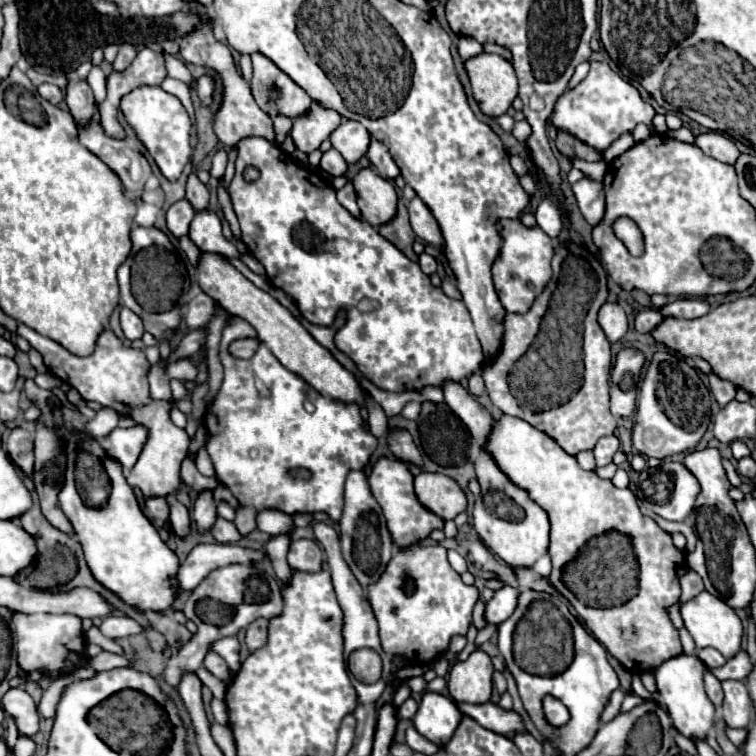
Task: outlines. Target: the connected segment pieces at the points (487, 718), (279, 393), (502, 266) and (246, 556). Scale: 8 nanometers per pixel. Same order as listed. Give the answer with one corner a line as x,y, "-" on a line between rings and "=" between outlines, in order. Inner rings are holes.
455,703
455,705
461,711
461,715
475,719
481,727
495,731
495,733
501,733
505,737
511,737
515,731
525,731
523,721
515,711
503,711
495,703
481,703
481,705
=
235,317
223,329
221,351
219,351
221,363
225,367
225,379
217,393
217,399
211,403
211,407
205,413
205,425
209,431
207,451
213,459
217,479
225,487
229,487
229,491
239,501
237,517
233,523
237,525
239,533
245,537
253,529
257,529
255,517
257,517
257,513
261,513
265,509
277,509
287,515
325,511
331,515
333,521
339,521
341,511
343,511
343,485
345,485
347,471
363,469
369,463
371,455
377,449
377,439
369,433
369,429
365,429
355,403
339,403
337,399
319,395
307,381
303,381
299,375
291,373
289,369
285,369
277,361
277,357
269,351
267,345
259,345
255,357
251,357
247,361
231,357
227,353
229,343
235,339
243,339
243,337
257,337
257,331
247,321
-
259,361
269,363
267,387
271,391
271,397
261,397
255,387
253,363
259,363
-
289,469
305,469
305,471
309,471
309,477
307,479
289,477
287,475
=
503,219
499,221
501,227
501,253
493,265
493,283
499,295
499,301
505,311
509,313
525,313
529,311
533,299
543,291
547,281
551,279
551,257
553,257
553,243
549,235
539,227
525,227
521,221
=
197,545
177,571
177,593
195,589
215,567
231,563
255,563
267,559
265,551
239,547
239,545

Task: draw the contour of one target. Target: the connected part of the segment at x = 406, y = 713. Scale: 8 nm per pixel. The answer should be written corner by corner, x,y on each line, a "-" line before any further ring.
409,697
409,699
399,707
399,717
403,717
403,719
413,719
413,715
417,713
417,707
419,707
419,703
417,703
413,697

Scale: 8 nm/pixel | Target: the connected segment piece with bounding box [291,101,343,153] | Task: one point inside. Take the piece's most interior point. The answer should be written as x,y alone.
309,131

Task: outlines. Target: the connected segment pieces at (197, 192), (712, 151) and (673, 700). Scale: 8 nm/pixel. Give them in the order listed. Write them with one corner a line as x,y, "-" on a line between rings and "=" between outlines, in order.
191,173
189,175
189,181
187,181
187,195
189,203
197,209
197,211
203,211
209,207
209,191
207,187
199,181
197,173
=
707,131
695,137
695,145
709,157
727,163
727,165
735,165
737,157
741,155
735,141
731,137
727,137
725,133
719,131
=
677,655
655,669
659,703
667,707
667,713
673,719
673,727
693,743
705,741
709,729
715,723
715,705
704,690
703,669
705,665
697,655

